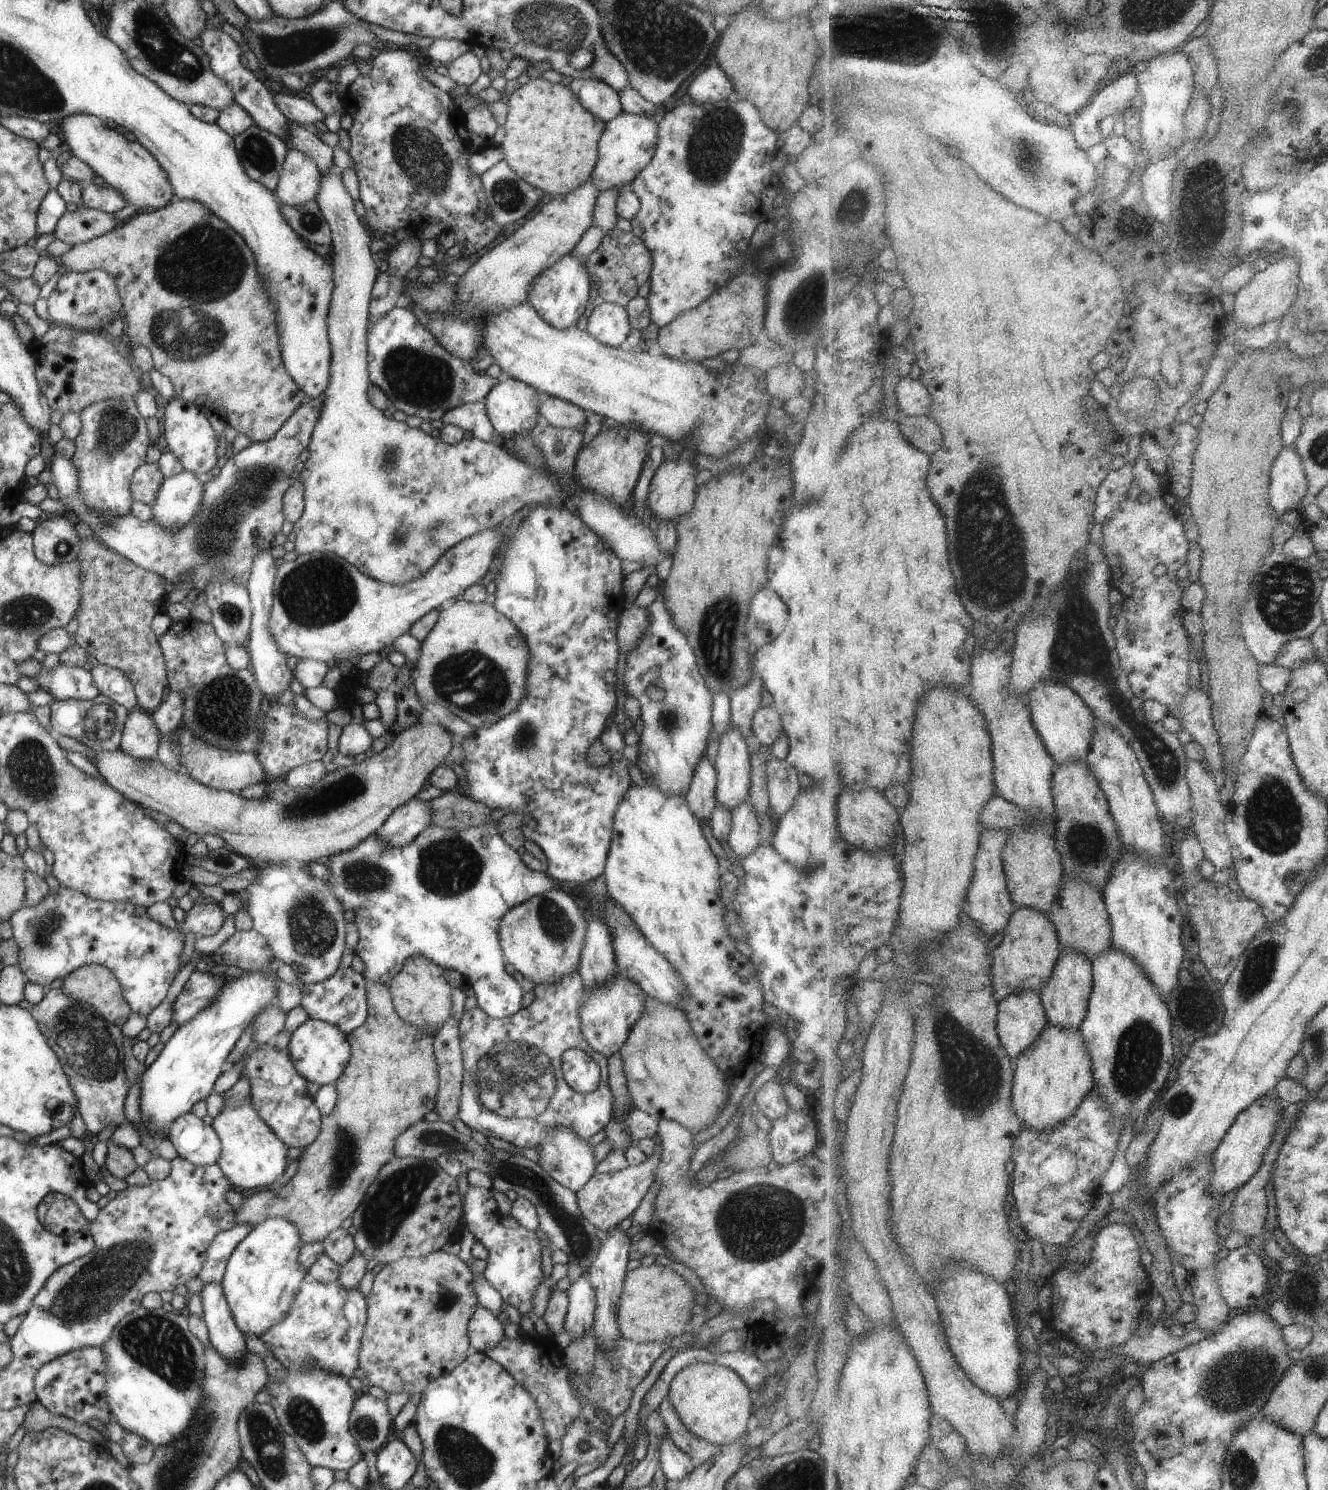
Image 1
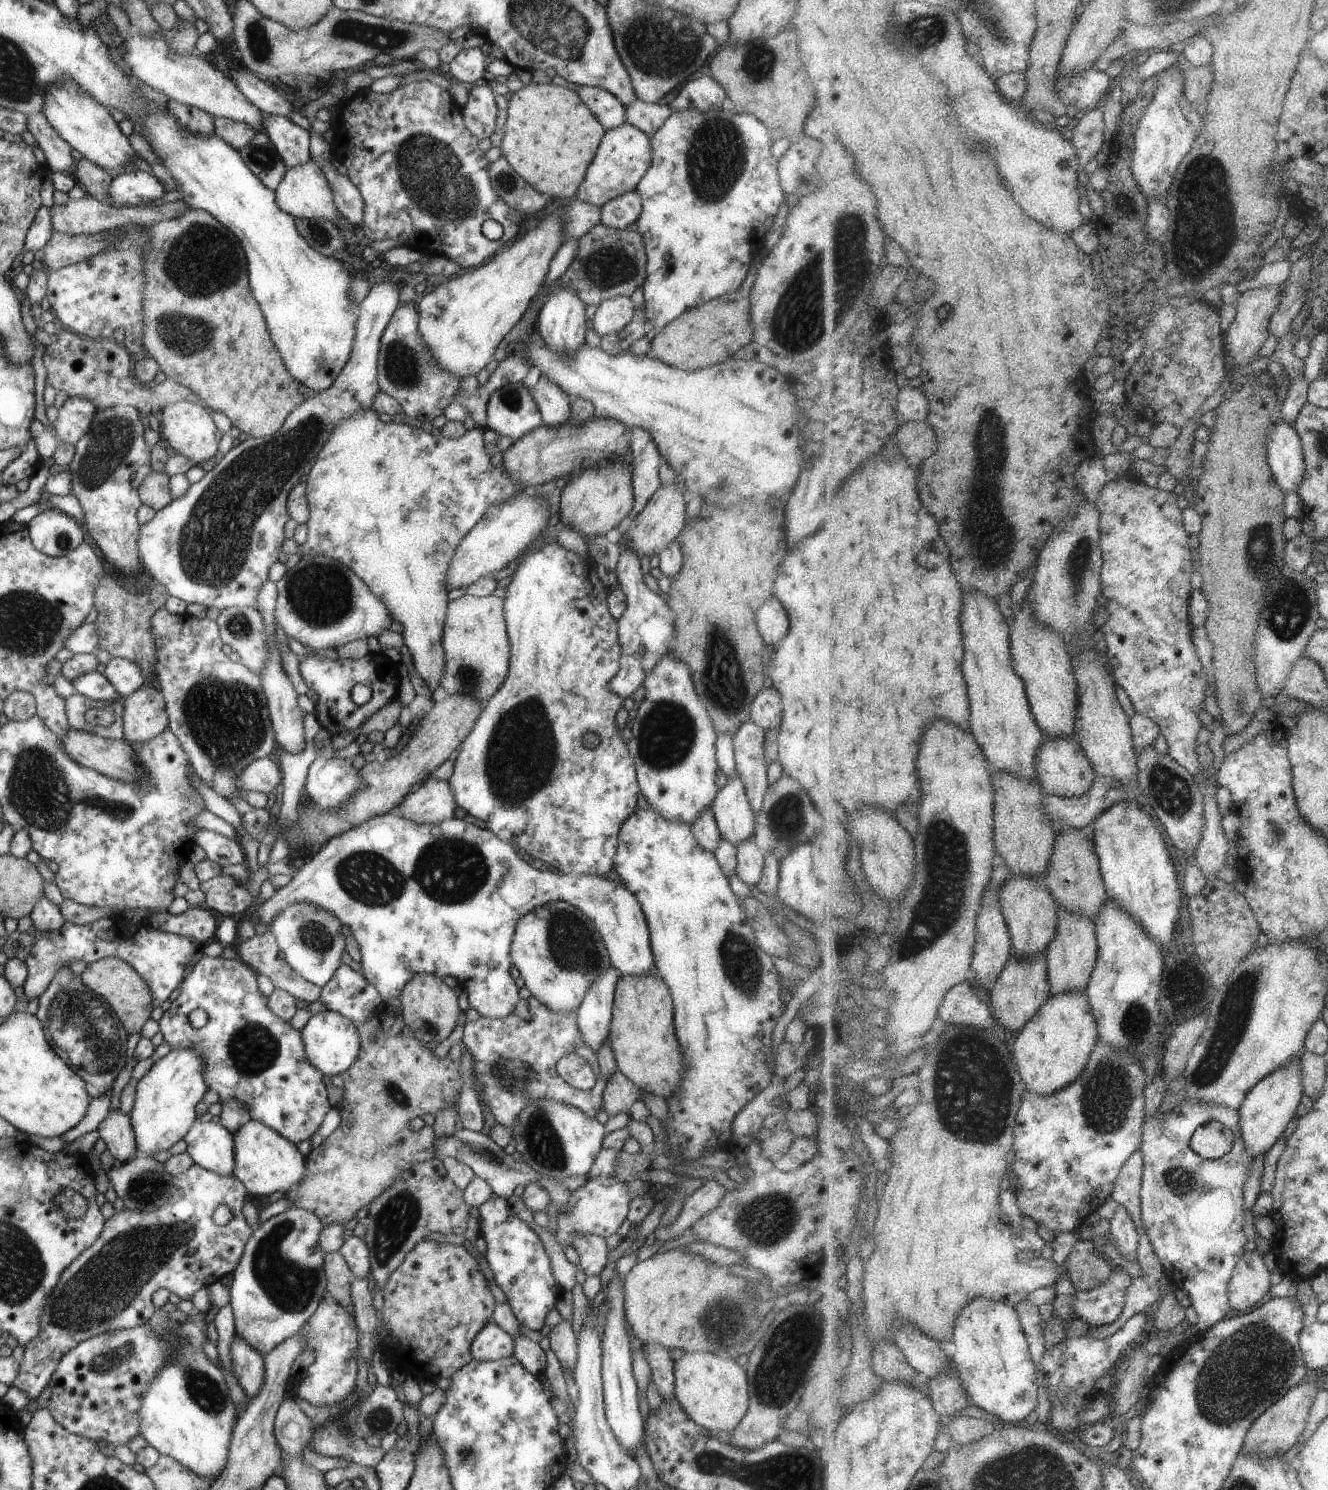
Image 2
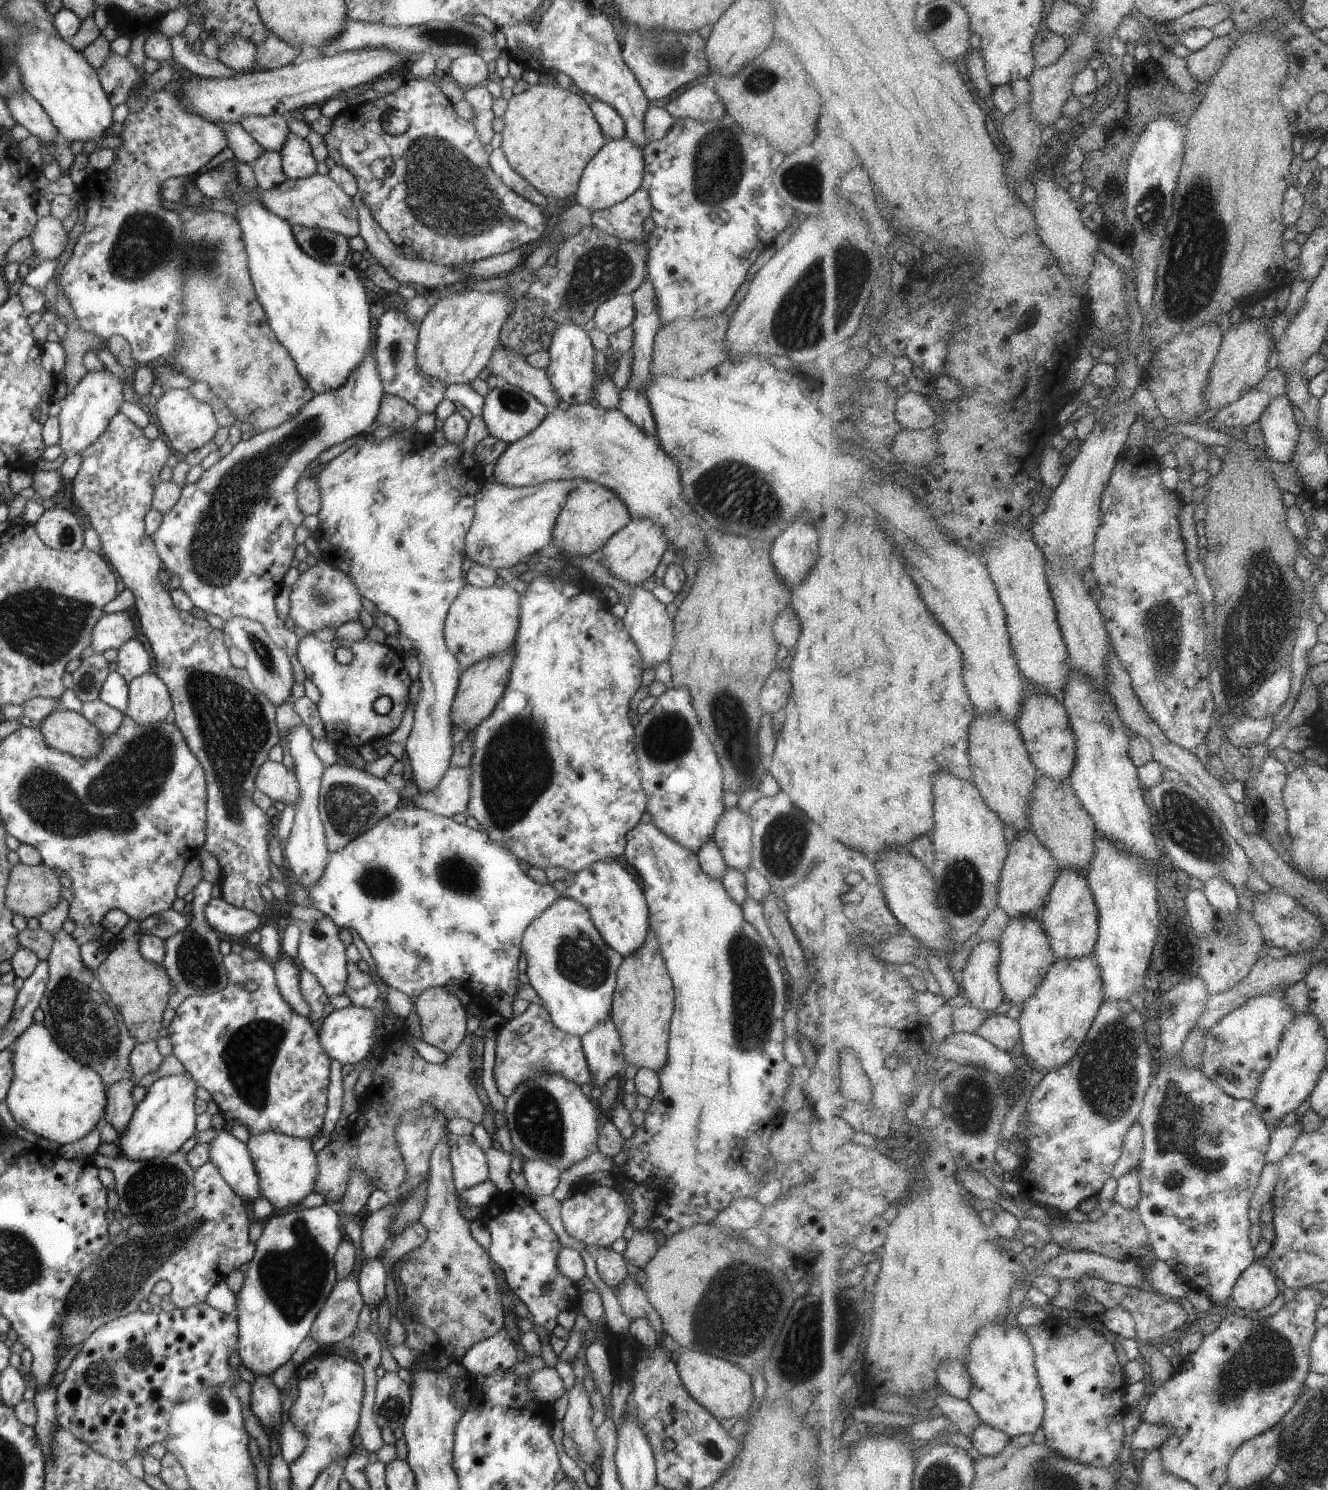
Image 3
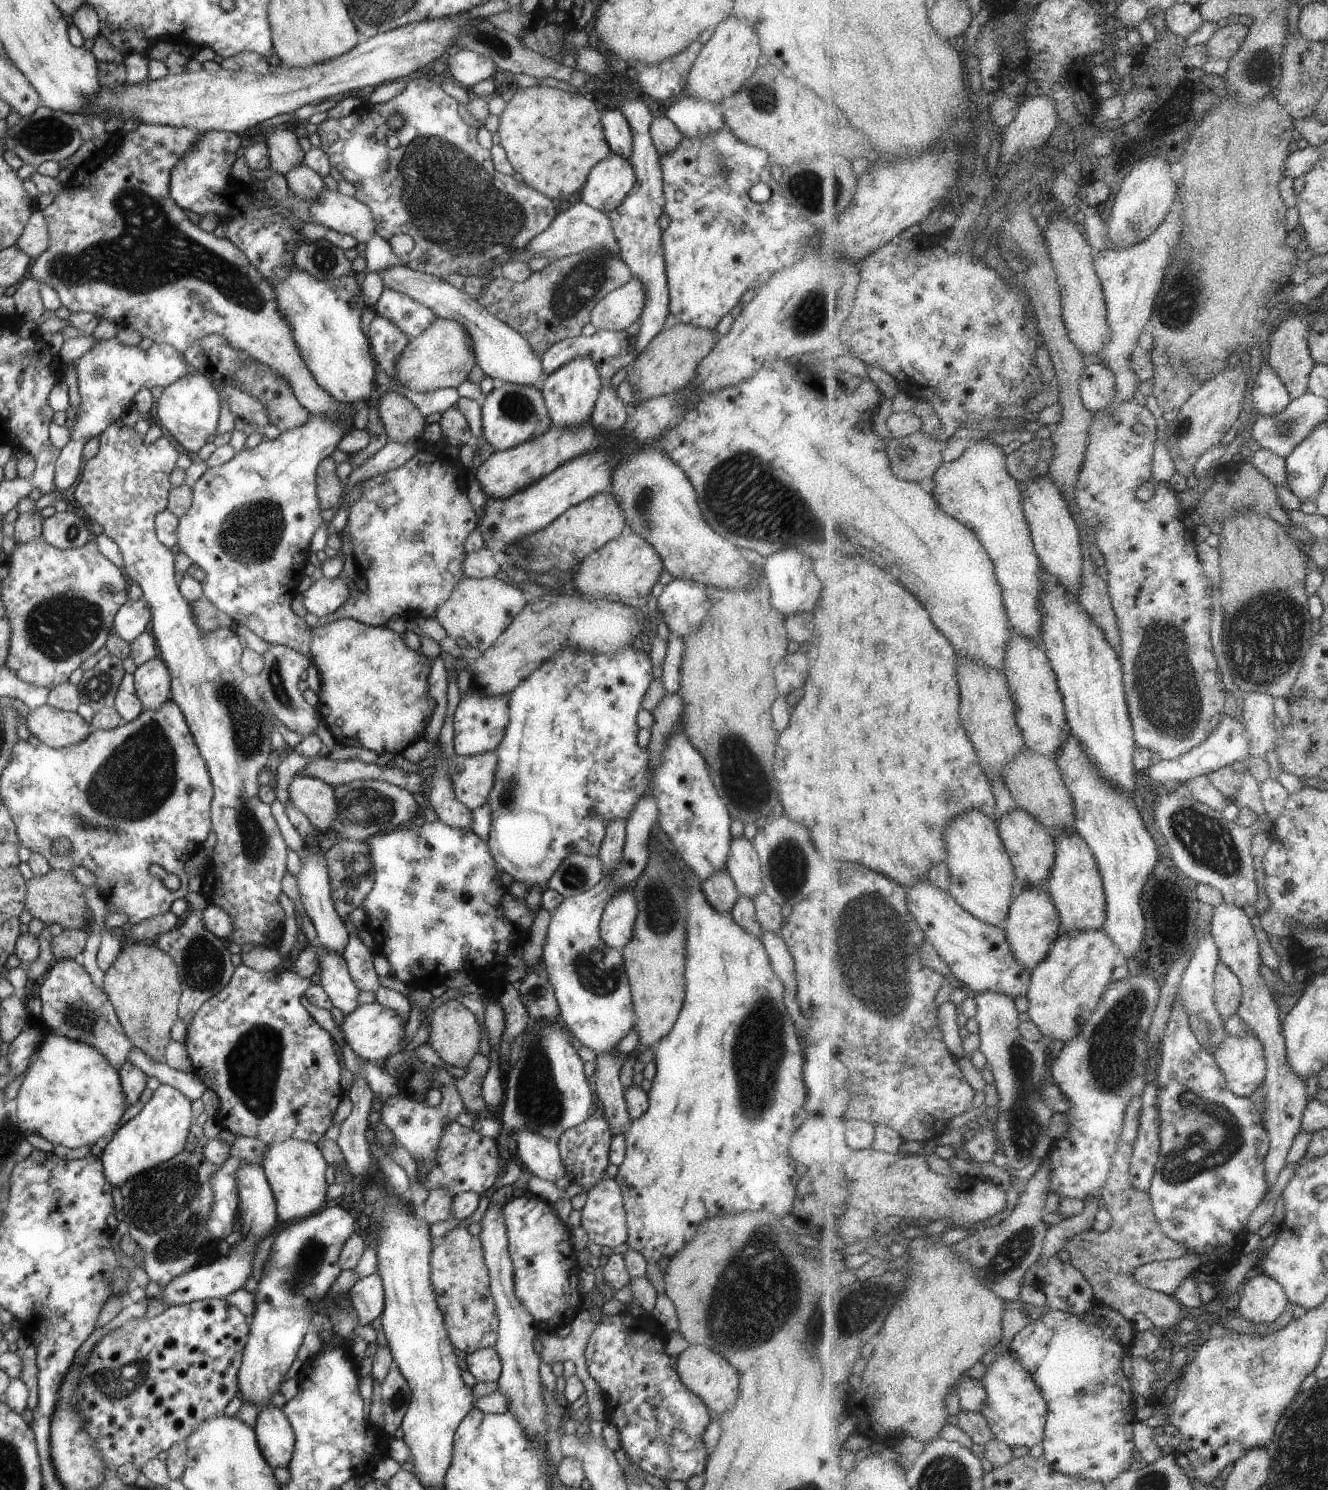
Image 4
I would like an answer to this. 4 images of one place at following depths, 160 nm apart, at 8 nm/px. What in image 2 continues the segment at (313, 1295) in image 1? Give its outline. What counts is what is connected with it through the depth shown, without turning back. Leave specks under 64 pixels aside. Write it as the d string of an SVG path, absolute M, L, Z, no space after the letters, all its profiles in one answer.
M323 1298L322 1302L311 1315L300 1326L297 1332L306 1340L306 1348L312 1348L315 1352L315 1361L310 1366L307 1366L307 1378L295 1378L295 1384L291 1384L295 1397L302 1398L313 1406L335 1406L342 1400L345 1400L355 1387L357 1382L357 1360L355 1355L357 1352L357 1329L353 1315L347 1314L346 1310L337 1302L327 1302Z

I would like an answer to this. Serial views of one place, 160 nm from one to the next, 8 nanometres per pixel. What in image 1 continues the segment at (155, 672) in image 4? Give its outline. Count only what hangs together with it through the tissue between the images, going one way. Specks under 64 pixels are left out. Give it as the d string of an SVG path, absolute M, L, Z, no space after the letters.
M139 706L126 714L119 748L136 759L155 758L158 743L158 728L152 715Z

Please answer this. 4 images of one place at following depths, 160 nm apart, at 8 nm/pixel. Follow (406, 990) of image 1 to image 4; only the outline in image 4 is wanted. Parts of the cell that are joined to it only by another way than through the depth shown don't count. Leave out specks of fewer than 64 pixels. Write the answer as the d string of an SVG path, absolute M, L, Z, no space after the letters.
M451 999L437 1006L427 1018L430 1019L428 1042L437 1056L445 1064L465 1068L471 1057L477 1053L477 1047L479 1046L480 1028L473 1014L464 1007L463 1001Z

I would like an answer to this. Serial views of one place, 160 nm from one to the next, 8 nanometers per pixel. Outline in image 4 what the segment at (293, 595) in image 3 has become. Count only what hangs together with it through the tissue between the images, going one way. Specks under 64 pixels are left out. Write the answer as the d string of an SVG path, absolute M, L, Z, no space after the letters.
M321 577L313 582L305 581L299 592L306 612L321 618L339 608L348 599L350 590L339 577Z

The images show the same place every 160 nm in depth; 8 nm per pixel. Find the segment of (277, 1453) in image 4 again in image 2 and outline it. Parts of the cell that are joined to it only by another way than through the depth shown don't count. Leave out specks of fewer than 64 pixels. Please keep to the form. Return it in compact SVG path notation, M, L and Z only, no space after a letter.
M235 1334L230 1340L228 1351L231 1357L232 1376L237 1379L249 1399L254 1397L264 1383L262 1355Z

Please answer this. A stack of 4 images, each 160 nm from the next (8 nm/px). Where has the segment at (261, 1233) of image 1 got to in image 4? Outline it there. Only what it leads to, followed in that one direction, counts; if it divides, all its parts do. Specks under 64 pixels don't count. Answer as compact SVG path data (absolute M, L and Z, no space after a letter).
M339 1206L323 1208L276 1229L273 1244L263 1264L254 1296L254 1313L249 1320L249 1334L242 1350L236 1376L242 1402L256 1406L257 1412L270 1403L279 1384L298 1354L303 1335L313 1312L310 1310L324 1296L337 1278L341 1267L338 1256L343 1243L356 1231L355 1219Z

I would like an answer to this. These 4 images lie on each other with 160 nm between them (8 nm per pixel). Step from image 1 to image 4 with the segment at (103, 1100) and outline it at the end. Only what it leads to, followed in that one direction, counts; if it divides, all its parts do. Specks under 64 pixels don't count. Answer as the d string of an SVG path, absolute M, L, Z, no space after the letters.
M79 959L55 960L39 983L41 1012L38 1022L50 1035L94 1046L117 1070L132 1047L105 993L96 988Z

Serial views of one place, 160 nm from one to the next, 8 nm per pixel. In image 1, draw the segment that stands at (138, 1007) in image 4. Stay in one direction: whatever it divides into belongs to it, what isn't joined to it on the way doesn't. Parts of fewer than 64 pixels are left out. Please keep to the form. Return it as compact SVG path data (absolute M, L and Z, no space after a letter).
M83 965L69 973L60 988L66 997L81 1001L103 1020L120 1028L131 1012L113 973L101 965Z

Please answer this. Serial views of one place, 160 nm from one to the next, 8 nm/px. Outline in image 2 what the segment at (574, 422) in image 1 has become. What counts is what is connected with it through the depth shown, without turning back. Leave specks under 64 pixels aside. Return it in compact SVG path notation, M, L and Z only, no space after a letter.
M539 377L527 390L537 405L545 425L558 425L569 418L569 396L554 382Z

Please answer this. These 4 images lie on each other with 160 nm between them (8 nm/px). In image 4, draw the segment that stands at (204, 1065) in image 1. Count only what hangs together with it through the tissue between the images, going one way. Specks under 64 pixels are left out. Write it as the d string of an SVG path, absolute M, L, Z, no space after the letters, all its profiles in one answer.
M158 1083L140 1112L117 1128L103 1148L100 1161L105 1180L111 1186L120 1188L126 1180L179 1154L185 1146L189 1125L194 1120L190 1106L191 1101L179 1090L165 1083Z

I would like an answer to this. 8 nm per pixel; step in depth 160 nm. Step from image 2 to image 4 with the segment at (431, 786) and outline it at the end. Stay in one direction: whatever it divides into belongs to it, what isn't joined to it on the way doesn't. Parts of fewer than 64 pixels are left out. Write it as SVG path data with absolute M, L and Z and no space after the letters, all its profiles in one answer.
M494 750L476 755L453 755L447 765L455 798L466 809L485 804L491 790L497 757Z

